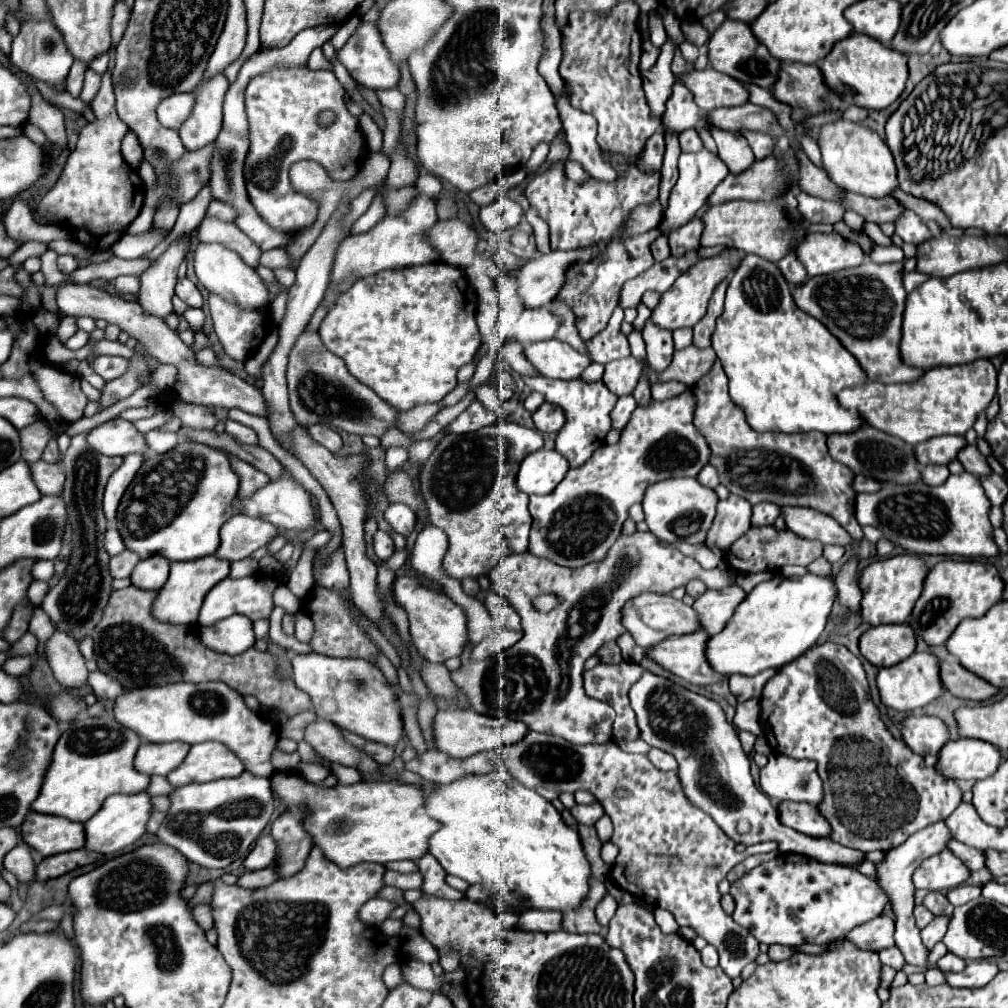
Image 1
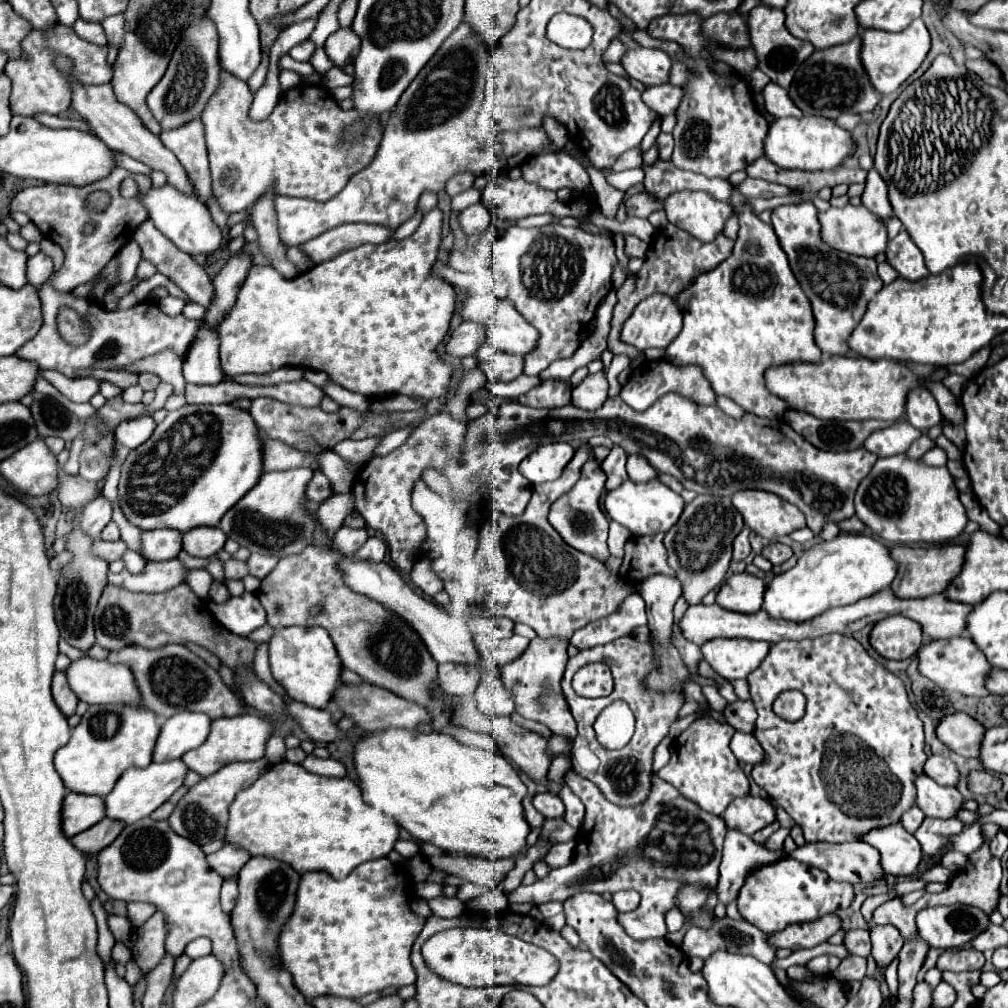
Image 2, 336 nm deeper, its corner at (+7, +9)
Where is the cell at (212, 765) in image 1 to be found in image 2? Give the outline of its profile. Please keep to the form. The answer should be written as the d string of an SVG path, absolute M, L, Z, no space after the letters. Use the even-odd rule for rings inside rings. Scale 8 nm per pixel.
M237 715L229 719L213 719L211 721L211 733L207 741L199 749L191 749L191 753L185 753L181 761L187 765L187 769L199 773L201 777L207 777L215 771L219 771L223 765L233 761L255 761L261 759L265 753L265 741L271 737L273 723L255 717L255 715Z

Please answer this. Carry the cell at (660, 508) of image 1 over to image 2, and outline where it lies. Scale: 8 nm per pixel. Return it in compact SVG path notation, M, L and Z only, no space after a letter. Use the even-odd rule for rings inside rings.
M657 477L645 483L635 483L635 481L625 481L621 487L615 491L609 491L605 497L605 509L611 519L617 523L625 525L633 535L655 535L659 531L667 533L683 513L685 501L679 493L663 485Z

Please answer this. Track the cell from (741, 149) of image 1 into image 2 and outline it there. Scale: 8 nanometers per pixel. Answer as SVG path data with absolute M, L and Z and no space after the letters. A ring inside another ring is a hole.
M733 185L731 203L733 203L733 209L739 213L739 237L735 241L735 249L729 259L725 259L713 271L701 273L693 281L693 285L677 297L677 305L683 309L683 329L675 337L675 341L667 347L665 355L667 359L671 357L671 361L677 365L689 365L689 363L701 365L717 395L725 395L733 399L747 413L775 419L775 417L781 417L789 409L789 405L767 389L765 371L769 367L777 367L793 361L819 363L823 353L815 343L815 335L813 335L815 319L813 319L809 299L801 291L773 227L763 223L753 213L749 199L737 189L737 185Z

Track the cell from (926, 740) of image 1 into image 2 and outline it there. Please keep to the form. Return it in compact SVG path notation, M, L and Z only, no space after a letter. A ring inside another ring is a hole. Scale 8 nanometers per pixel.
M953 713L939 721L935 727L937 739L951 751L963 757L979 757L979 743L985 727L971 719L967 713Z

